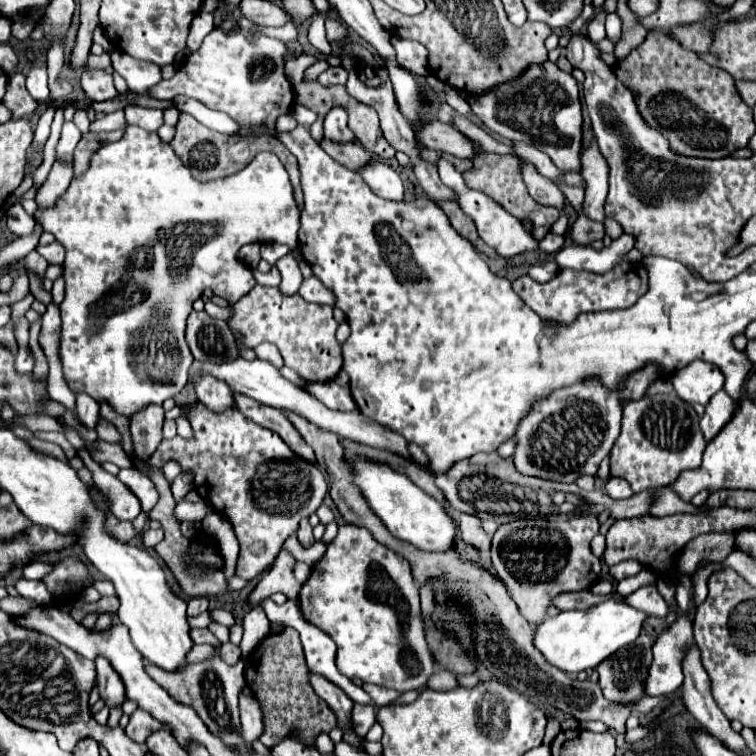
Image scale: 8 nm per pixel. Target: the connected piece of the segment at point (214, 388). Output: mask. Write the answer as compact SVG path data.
M208 373L194 375L194 389L196 389L198 401L208 405L212 411L220 413L234 405L232 389L224 381L218 381L216 377L210 377Z

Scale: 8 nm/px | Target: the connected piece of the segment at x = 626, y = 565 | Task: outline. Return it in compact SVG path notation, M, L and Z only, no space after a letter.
M624 561L624 563L610 567L610 575L612 575L612 579L620 581L620 579L626 579L626 577L640 573L642 569L644 569L644 565L638 565L638 561Z

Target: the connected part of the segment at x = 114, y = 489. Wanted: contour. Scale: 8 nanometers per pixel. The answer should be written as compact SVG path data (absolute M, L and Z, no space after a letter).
M83 446L77 451L77 455L84 461L84 465L92 471L96 487L110 499L110 511L124 521L134 521L140 513L140 501L138 497L112 473L108 473L100 463L92 461L88 451Z

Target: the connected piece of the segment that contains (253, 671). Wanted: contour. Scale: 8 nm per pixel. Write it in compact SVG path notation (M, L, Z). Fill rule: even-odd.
M286 627L278 635L268 635L256 647L256 651L248 657L246 665L248 665L246 683L254 691L254 697L258 699L262 717L264 717L264 731L260 735L260 741L266 747L274 747L278 741L282 741L284 735L296 729L296 713L298 713L298 735L308 745L314 743L318 733L322 731L328 733L330 729L336 727L336 715L332 713L332 709L328 713L328 705L310 687L304 655L292 653L292 629L290 627ZM312 721L314 721L314 727L312 727Z

